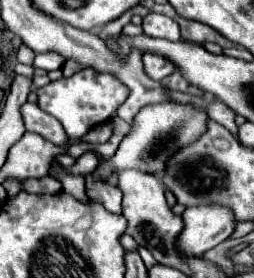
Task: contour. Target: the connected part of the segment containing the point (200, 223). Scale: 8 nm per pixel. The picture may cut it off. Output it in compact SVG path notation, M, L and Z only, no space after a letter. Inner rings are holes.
M198 205L184 211L184 231L178 237L178 249L184 255L202 257L208 249L226 241L236 229L232 209L224 205Z

